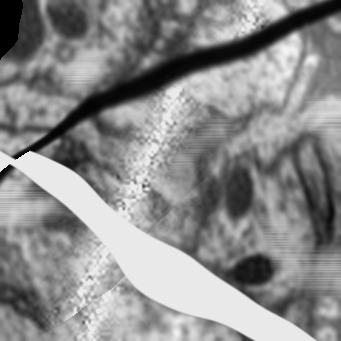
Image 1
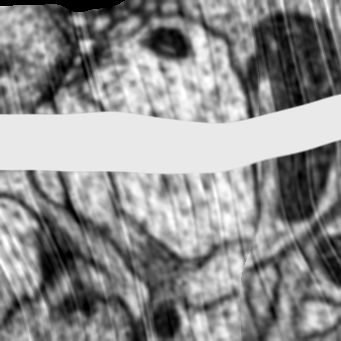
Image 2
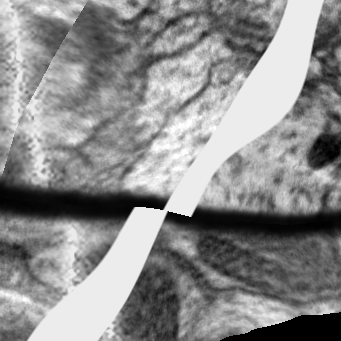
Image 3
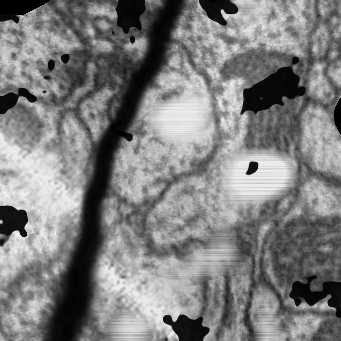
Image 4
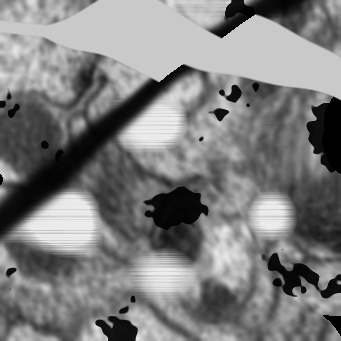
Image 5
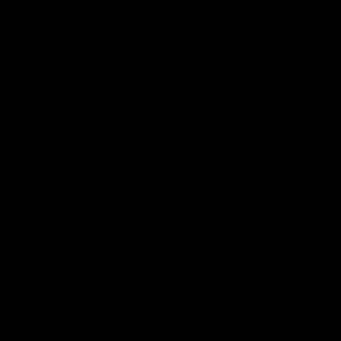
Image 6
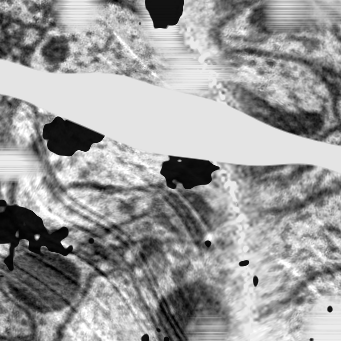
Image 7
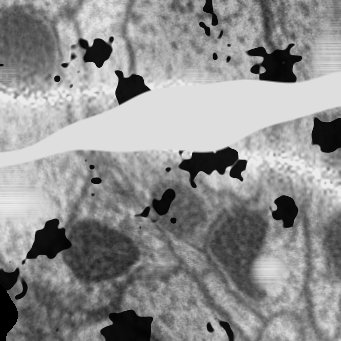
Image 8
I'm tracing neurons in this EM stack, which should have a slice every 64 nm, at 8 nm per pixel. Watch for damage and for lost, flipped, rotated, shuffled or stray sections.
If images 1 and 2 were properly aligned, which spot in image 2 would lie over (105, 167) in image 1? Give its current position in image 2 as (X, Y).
(90, 263)

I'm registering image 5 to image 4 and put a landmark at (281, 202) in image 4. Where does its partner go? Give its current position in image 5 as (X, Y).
(281, 129)

